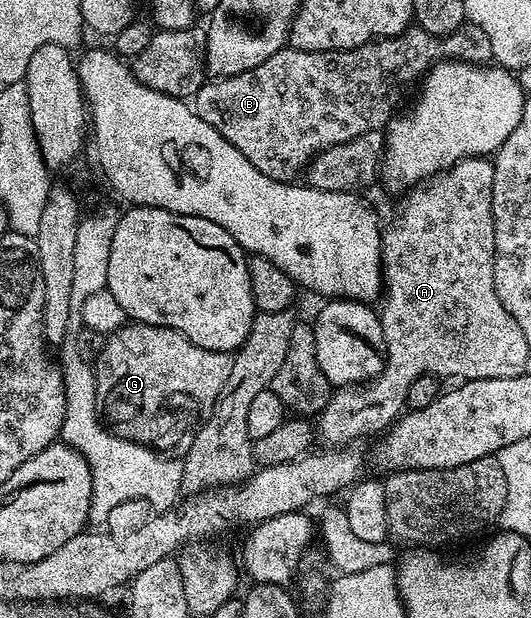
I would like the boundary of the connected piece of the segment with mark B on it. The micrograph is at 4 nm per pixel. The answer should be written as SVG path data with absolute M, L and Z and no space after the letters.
M417 24L399 34L397 38L383 38L351 50L329 50L328 52L308 52L283 48L276 56L268 56L264 64L248 68L236 76L203 82L192 99L195 112L212 124L240 156L252 163L252 168L260 168L264 176L277 182L294 182L310 165L310 161L322 150L327 150L348 140L356 140L373 130L382 130L395 117L402 90L409 82L417 83L436 60L457 60L471 64L486 64L493 59L492 43L480 28L464 25L447 38L433 38Z

